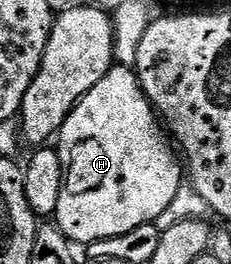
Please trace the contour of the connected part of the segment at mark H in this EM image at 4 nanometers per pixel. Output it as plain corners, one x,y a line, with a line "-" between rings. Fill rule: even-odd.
133,67
111,68
70,111
69,118
56,137
56,148
64,169
56,213
56,224
62,235
75,245
89,246
104,238
128,234
128,230
136,230
136,226
161,221
161,216
173,206
182,184
184,188
184,168
172,144
170,149
169,143
171,141
153,104
144,94
137,71

